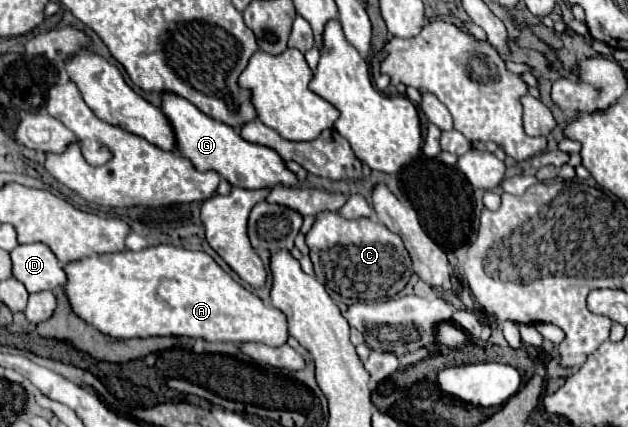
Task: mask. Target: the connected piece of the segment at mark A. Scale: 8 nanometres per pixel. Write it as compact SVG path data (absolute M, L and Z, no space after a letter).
M159 244L139 252L87 256L65 264L63 270L67 272L63 290L71 310L111 338L175 336L281 346L289 336L285 314L237 284L205 252Z

